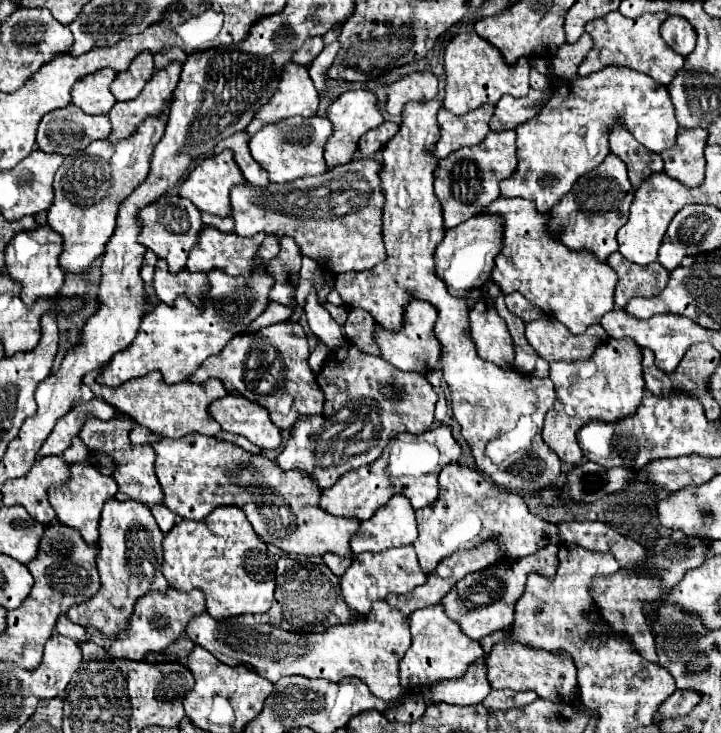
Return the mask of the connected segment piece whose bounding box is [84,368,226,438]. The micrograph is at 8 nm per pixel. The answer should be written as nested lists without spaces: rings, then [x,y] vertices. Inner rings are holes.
[[[102,368],[86,374],[84,384],[90,386],[90,390],[98,398],[108,402],[110,406],[114,406],[122,414],[128,414],[134,422],[138,422],[140,426],[146,426],[154,434],[162,434],[166,438],[182,438],[182,436],[192,434],[192,432],[198,432],[204,436],[216,436],[220,432],[220,426],[212,418],[208,418],[210,416],[208,414],[210,402],[214,402],[226,394],[226,388],[220,384],[220,380],[212,378],[204,384],[192,384],[192,382],[166,384],[162,380],[160,372],[150,372],[142,378],[130,380],[118,388],[106,388],[106,386],[96,382],[96,376],[100,372],[102,372]]]

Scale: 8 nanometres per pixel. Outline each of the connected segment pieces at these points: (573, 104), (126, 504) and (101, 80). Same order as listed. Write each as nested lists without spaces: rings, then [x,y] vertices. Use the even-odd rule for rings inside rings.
[[[608,66],[564,84],[554,98],[546,102],[540,114],[516,126],[518,168],[512,178],[500,182],[502,196],[534,200],[538,212],[550,212],[580,176],[604,162],[610,154],[608,132],[616,124],[624,124],[642,146],[656,154],[672,148],[676,142],[678,122],[666,88],[648,78],[648,74]]]
[[[110,498],[104,504],[100,518],[100,540],[96,566],[100,574],[100,592],[96,592],[88,602],[72,606],[66,616],[80,626],[94,626],[106,636],[124,632],[128,626],[128,616],[132,614],[134,602],[148,592],[168,590],[168,582],[160,572],[162,566],[162,538],[158,524],[154,522],[148,506],[136,500],[116,500]]]
[[[106,68],[96,74],[88,74],[72,86],[72,104],[82,108],[86,114],[108,114],[116,98],[110,92],[110,84],[116,78],[116,72]]]

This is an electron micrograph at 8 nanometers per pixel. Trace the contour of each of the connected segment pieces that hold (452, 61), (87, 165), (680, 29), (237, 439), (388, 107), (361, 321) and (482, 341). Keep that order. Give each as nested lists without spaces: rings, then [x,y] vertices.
[[[460,32],[452,36],[444,50],[444,76],[446,76],[446,94],[444,108],[452,114],[466,114],[482,104],[496,104],[502,94],[522,98],[528,94],[528,70],[530,64],[526,58],[520,58],[516,64],[506,64],[496,46],[480,38],[476,32]]]
[[[168,112],[158,118],[146,118],[132,136],[112,144],[96,140],[74,156],[66,156],[54,176],[54,200],[48,210],[48,226],[62,234],[64,252],[60,266],[66,272],[82,274],[90,264],[102,256],[106,242],[114,234],[120,204],[146,180],[154,146],[160,142]]]
[[[668,16],[662,24],[664,42],[682,56],[688,56],[696,46],[696,32],[688,20],[680,16]]]
[[[220,432],[216,438],[234,443],[254,455],[257,455],[261,452],[261,449],[258,446],[252,444],[248,439],[240,435],[231,434],[228,432]]]
[[[426,70],[412,72],[388,86],[388,94],[382,106],[392,118],[398,118],[406,102],[432,100],[436,94],[438,94],[438,80],[432,72],[426,72]]]
[[[350,310],[350,316],[344,324],[344,336],[352,340],[364,354],[380,356],[380,350],[376,346],[376,336],[374,336],[374,320],[368,312],[364,310]]]
[[[480,300],[470,310],[470,334],[478,356],[504,370],[514,368],[514,344],[504,320],[490,300]]]

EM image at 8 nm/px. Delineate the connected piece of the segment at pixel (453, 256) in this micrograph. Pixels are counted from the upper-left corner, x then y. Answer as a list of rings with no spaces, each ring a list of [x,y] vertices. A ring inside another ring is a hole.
[[[478,214],[446,230],[444,240],[436,248],[436,272],[448,286],[452,296],[464,298],[470,288],[482,288],[492,280],[494,258],[502,250],[502,220],[498,214]]]

